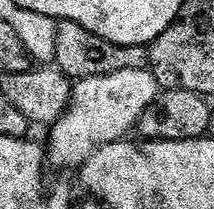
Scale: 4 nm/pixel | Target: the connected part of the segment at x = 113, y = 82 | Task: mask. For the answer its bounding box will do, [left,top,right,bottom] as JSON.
[48,68,160,171]

